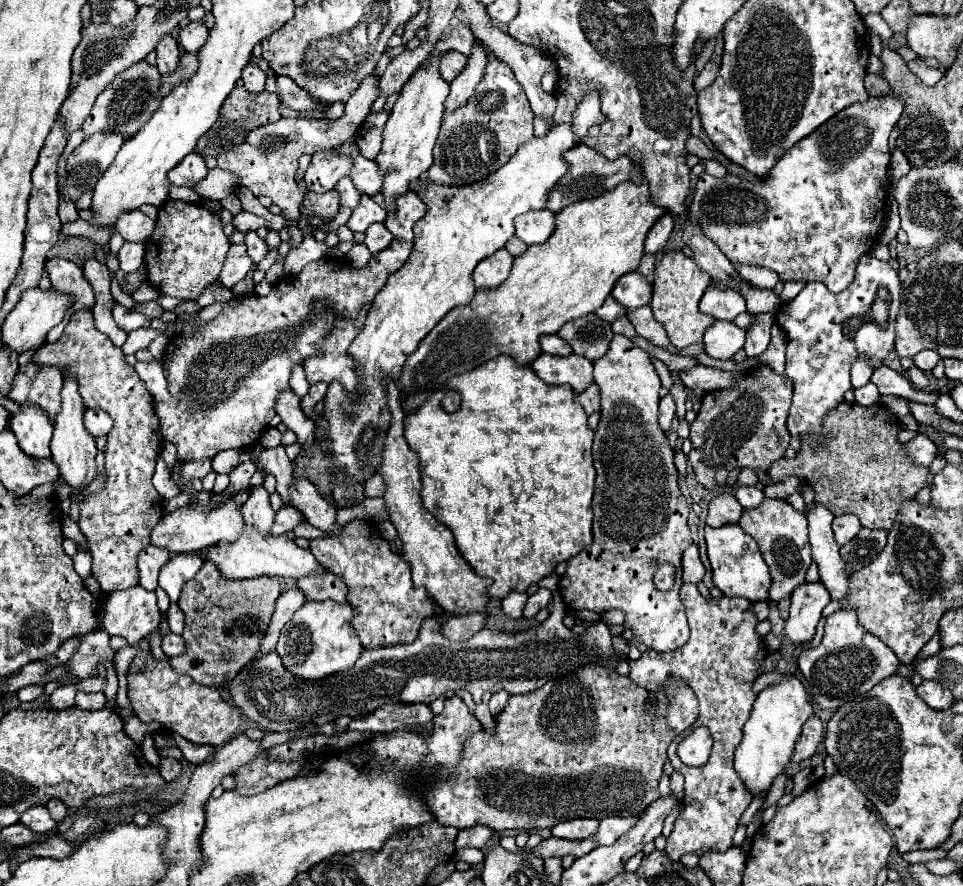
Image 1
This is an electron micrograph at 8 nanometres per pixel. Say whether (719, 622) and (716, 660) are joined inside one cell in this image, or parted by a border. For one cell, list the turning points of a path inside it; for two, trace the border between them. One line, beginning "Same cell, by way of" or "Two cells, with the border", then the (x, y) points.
Same cell, by way of (724, 640)

